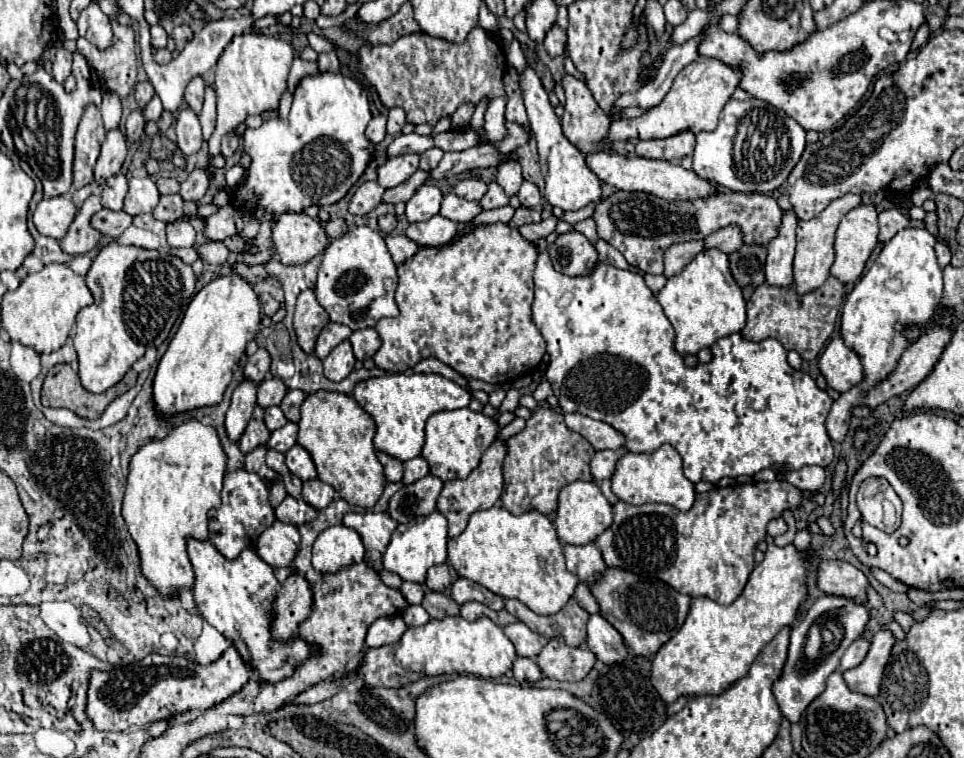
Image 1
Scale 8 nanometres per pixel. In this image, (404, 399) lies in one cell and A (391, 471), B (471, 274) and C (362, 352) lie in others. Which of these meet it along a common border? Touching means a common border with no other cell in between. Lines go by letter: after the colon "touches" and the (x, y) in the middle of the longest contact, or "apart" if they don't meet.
A: touches (390, 455)
B: touches (398, 372)
C: apart

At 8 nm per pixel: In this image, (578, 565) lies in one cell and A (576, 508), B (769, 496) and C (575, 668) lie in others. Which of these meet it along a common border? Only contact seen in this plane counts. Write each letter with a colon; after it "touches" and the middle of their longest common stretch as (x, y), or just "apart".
A: touches (577, 544)
B: touches (601, 554)
C: apart

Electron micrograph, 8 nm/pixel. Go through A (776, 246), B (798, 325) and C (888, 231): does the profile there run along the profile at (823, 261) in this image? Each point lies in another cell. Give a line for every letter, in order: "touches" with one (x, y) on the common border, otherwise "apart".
A: touches (795, 251)
B: touches (812, 290)
C: apart

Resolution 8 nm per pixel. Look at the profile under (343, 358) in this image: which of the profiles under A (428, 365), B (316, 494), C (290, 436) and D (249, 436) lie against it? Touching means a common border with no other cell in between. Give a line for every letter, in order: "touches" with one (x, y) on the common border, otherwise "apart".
A: apart
B: apart
C: apart
D: apart

